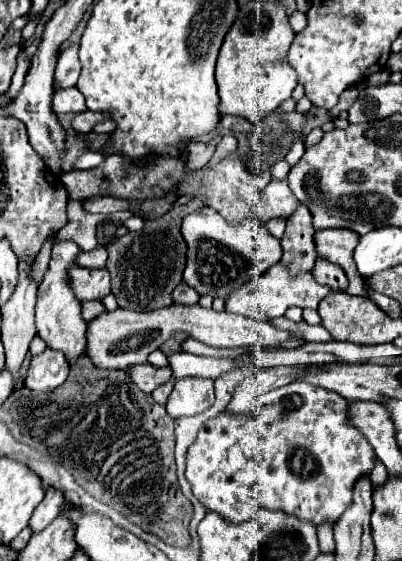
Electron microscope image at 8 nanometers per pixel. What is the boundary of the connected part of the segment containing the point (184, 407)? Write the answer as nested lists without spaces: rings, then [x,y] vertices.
[[[184,376],[174,380],[174,390],[166,402],[166,410],[172,418],[194,416],[204,412],[214,400],[214,380]]]

